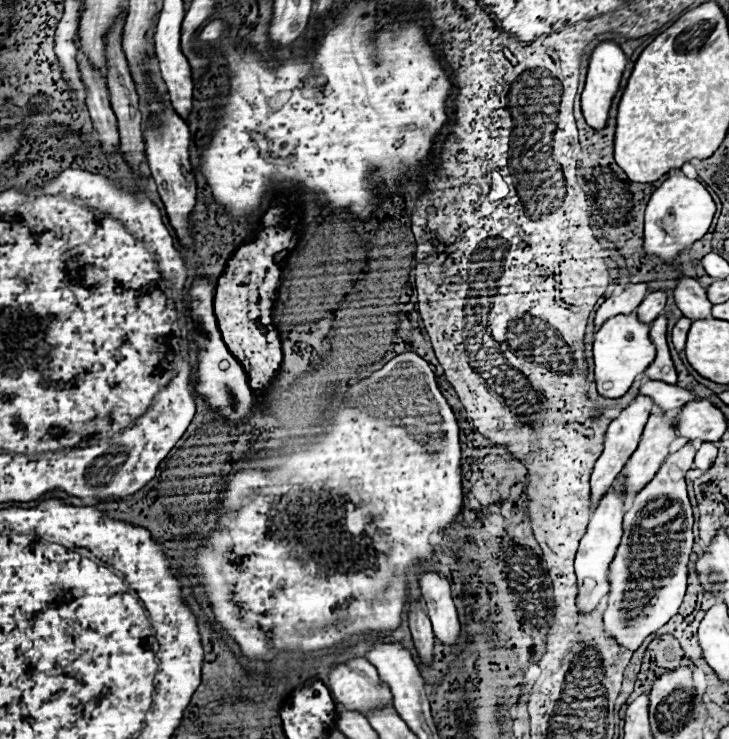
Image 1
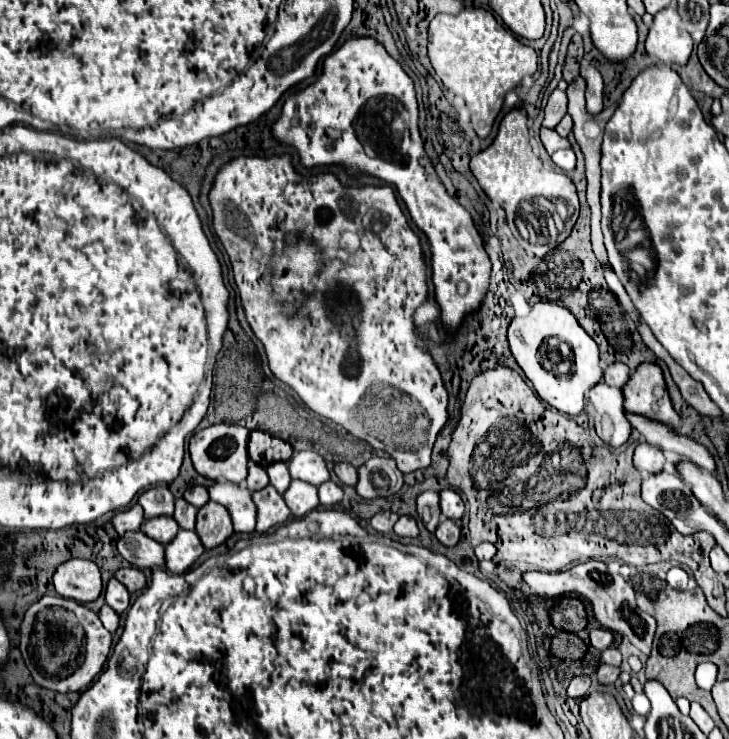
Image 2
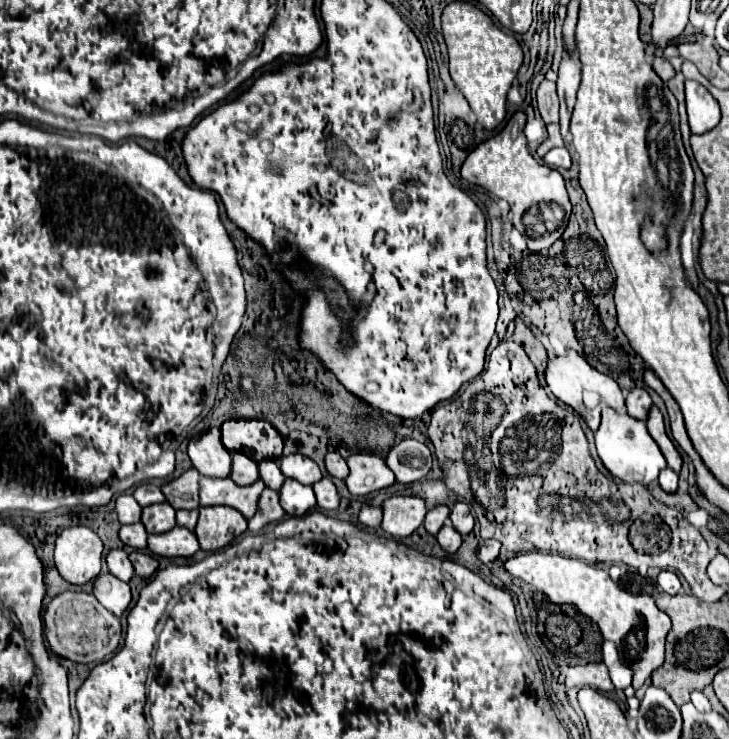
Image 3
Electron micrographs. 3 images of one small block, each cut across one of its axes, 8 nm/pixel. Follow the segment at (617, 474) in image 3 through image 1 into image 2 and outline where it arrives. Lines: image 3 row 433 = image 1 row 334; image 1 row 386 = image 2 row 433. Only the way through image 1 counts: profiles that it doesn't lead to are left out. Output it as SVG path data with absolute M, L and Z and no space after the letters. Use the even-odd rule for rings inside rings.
M598 382L590 390L590 402L594 406L596 434L610 446L622 446L624 442L628 442L630 422L624 416L622 390Z

